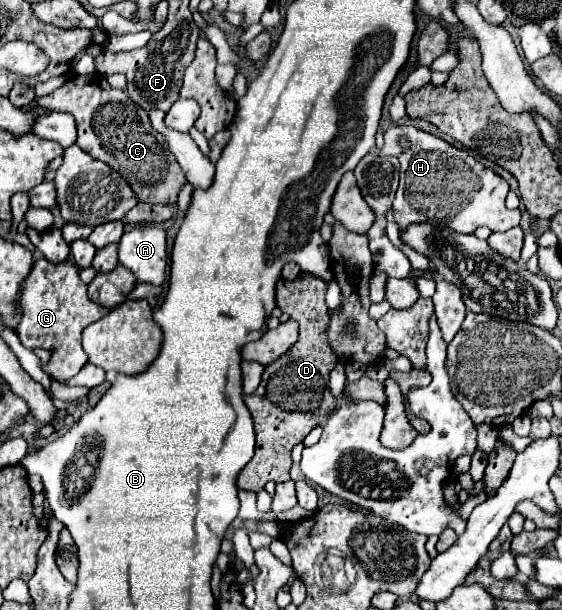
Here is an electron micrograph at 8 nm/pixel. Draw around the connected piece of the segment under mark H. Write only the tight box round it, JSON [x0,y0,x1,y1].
[380,127,520,233]

